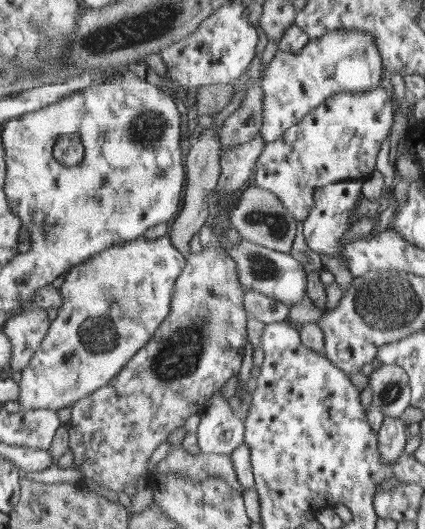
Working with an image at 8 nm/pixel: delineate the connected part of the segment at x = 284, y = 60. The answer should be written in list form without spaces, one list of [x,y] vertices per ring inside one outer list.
[[[339,28],[318,39],[312,37],[300,53],[278,49],[272,62],[266,66],[261,81],[265,90],[261,137],[266,143],[281,139],[287,130],[334,95],[381,87],[381,79],[387,75],[383,62],[373,34],[357,28]]]

